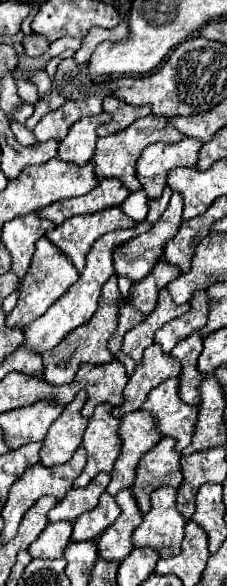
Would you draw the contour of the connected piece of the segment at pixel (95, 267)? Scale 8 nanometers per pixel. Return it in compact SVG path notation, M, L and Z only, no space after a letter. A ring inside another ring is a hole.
M144 221L144 223L138 223L138 225L132 227L132 229L106 233L106 235L102 235L98 241L94 241L90 253L86 255L86 269L80 273L78 281L76 281L42 317L34 319L30 325L24 327L24 347L26 347L26 349L32 349L34 353L44 355L46 351L52 351L52 349L58 345L58 341L62 341L70 331L74 331L76 327L80 327L82 323L86 323L86 321L94 315L94 311L96 311L96 307L98 307L98 297L100 297L102 285L104 285L104 283L110 279L110 275L114 273L114 269L112 269L112 251L114 251L114 247L126 243L128 239L132 239L132 237L136 237L136 235L146 233L150 227L152 227L152 225Z

